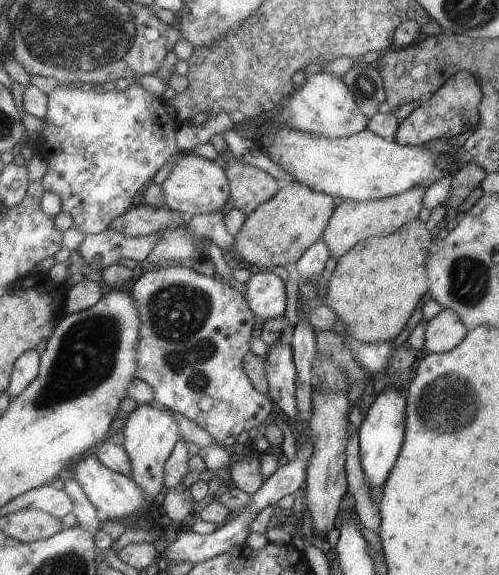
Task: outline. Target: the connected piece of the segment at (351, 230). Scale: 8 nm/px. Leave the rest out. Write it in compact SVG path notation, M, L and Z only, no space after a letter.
M415 186L414 188L408 189L405 193L375 201L362 202L354 200L353 198L345 199L345 202L342 204L339 203L324 233L324 238L328 246L332 249L332 255L339 260L344 255L347 255L360 241L366 240L371 236L390 236L397 233L401 228L405 228L407 224L411 223L413 220L417 220L419 215L421 215L421 211L423 211L423 207L426 207L424 203L426 201L427 192L428 189L425 186Z

